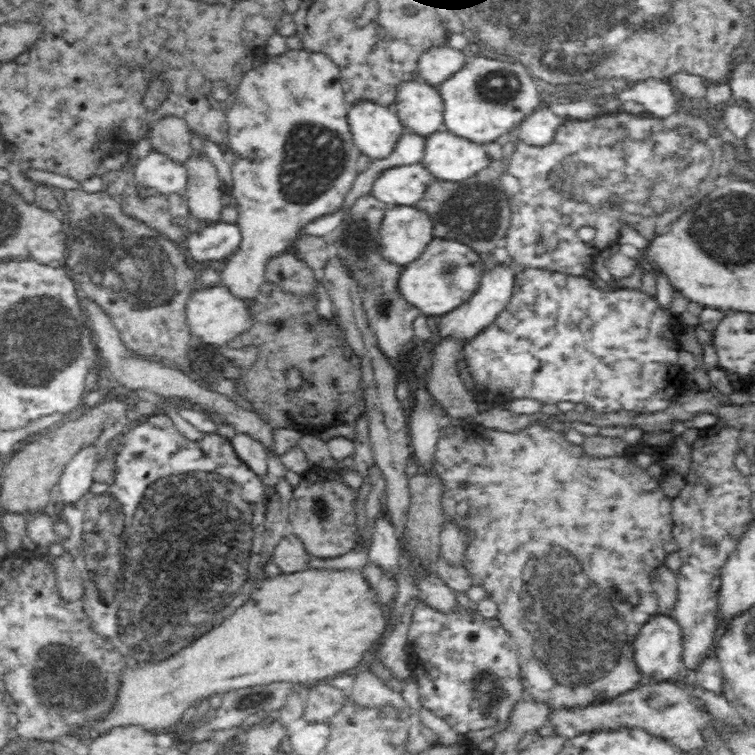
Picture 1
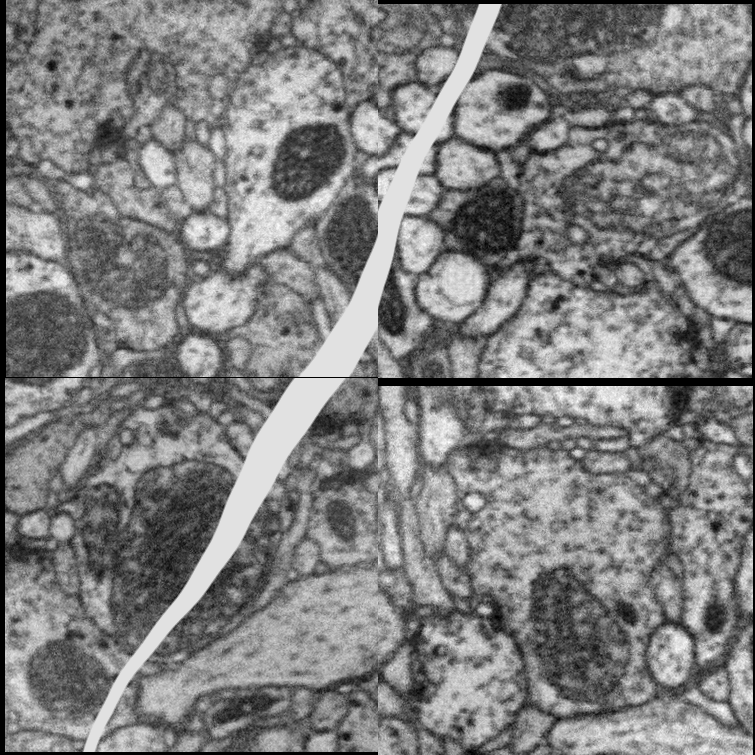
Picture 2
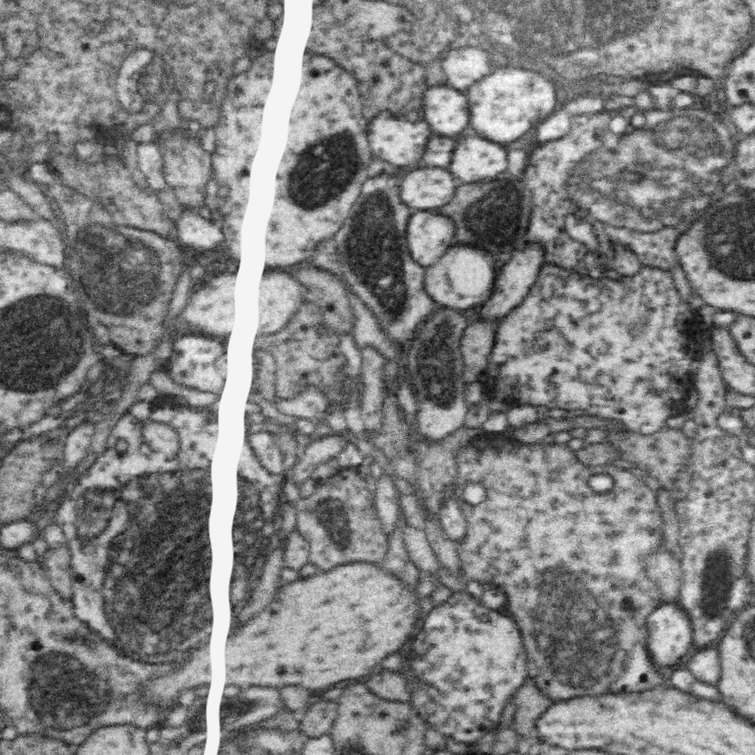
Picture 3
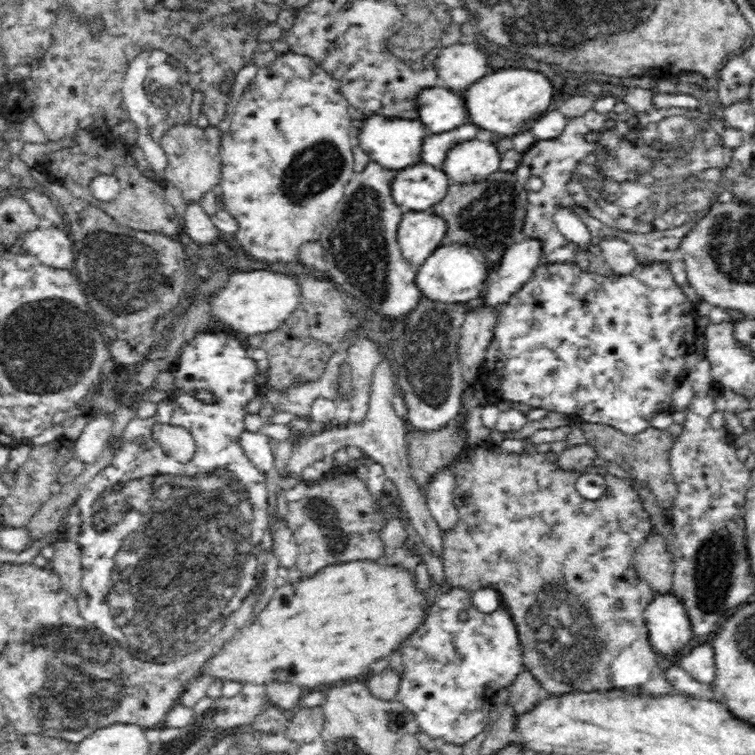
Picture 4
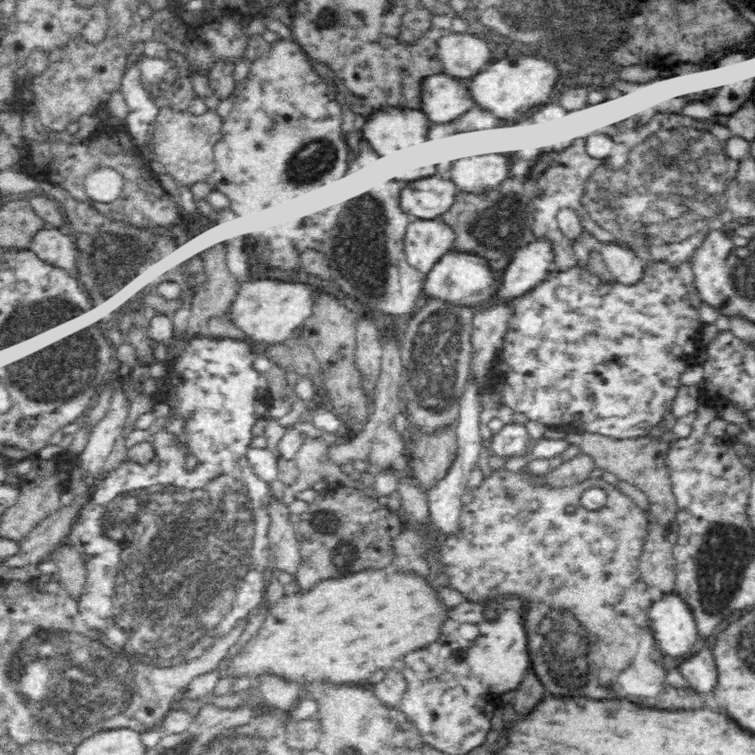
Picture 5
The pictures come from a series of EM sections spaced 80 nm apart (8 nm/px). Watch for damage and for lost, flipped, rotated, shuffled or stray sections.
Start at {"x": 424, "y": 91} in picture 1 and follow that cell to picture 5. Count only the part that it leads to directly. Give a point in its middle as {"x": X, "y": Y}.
{"x": 442, "y": 98}

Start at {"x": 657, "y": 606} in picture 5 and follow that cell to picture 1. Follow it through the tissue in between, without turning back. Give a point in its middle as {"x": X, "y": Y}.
{"x": 658, "y": 655}

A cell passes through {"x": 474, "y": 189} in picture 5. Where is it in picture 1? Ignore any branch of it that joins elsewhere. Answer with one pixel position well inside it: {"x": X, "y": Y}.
{"x": 449, "y": 159}

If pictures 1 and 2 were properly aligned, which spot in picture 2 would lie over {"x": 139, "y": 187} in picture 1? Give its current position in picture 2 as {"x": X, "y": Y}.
{"x": 135, "y": 182}

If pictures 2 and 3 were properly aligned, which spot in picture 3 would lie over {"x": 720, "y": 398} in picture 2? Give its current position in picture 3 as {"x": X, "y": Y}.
{"x": 724, "y": 387}

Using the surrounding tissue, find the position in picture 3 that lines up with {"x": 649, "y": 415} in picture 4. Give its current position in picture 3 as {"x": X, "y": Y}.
{"x": 659, "y": 416}

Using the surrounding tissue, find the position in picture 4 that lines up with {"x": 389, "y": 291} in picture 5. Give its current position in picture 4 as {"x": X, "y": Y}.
{"x": 386, "y": 284}

